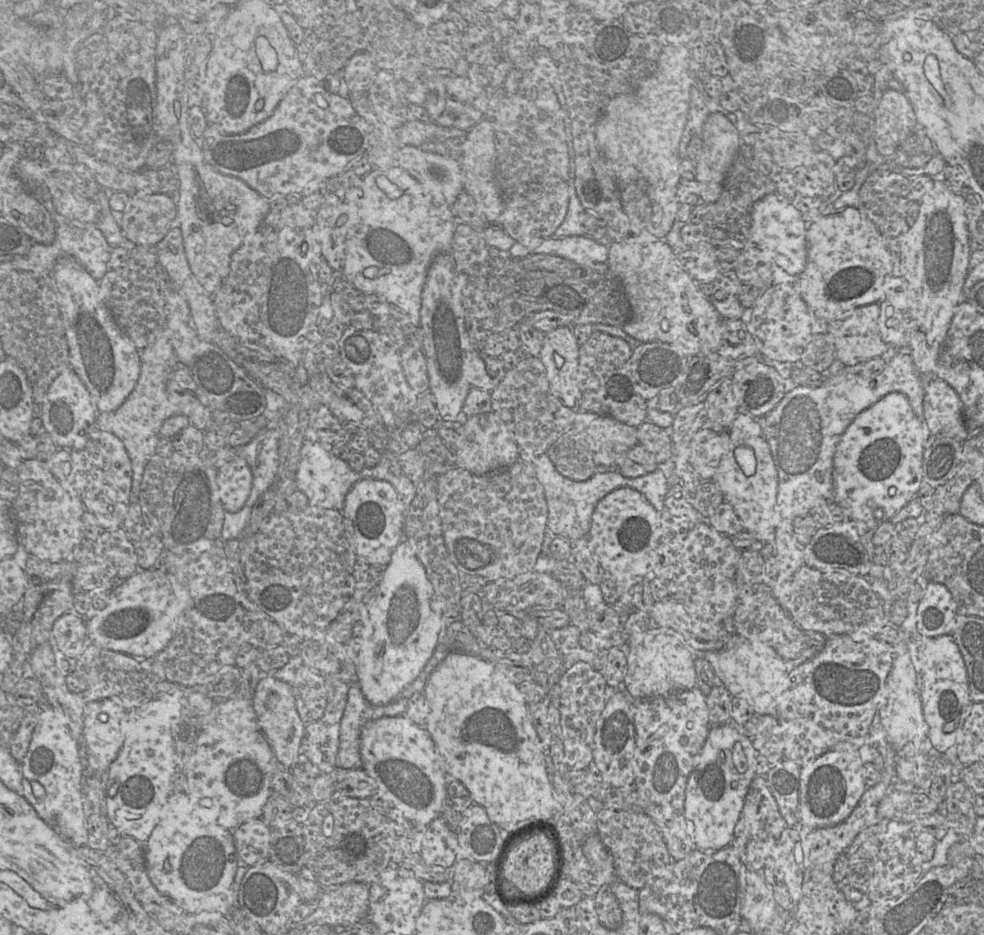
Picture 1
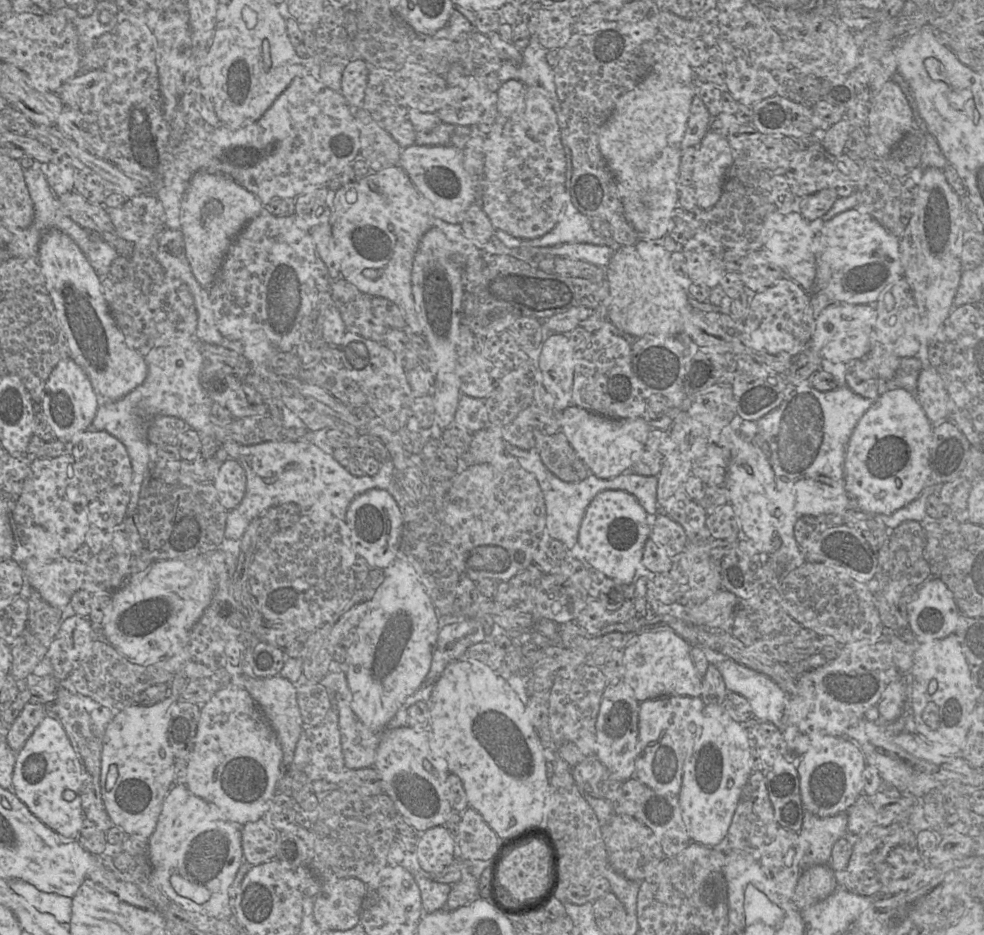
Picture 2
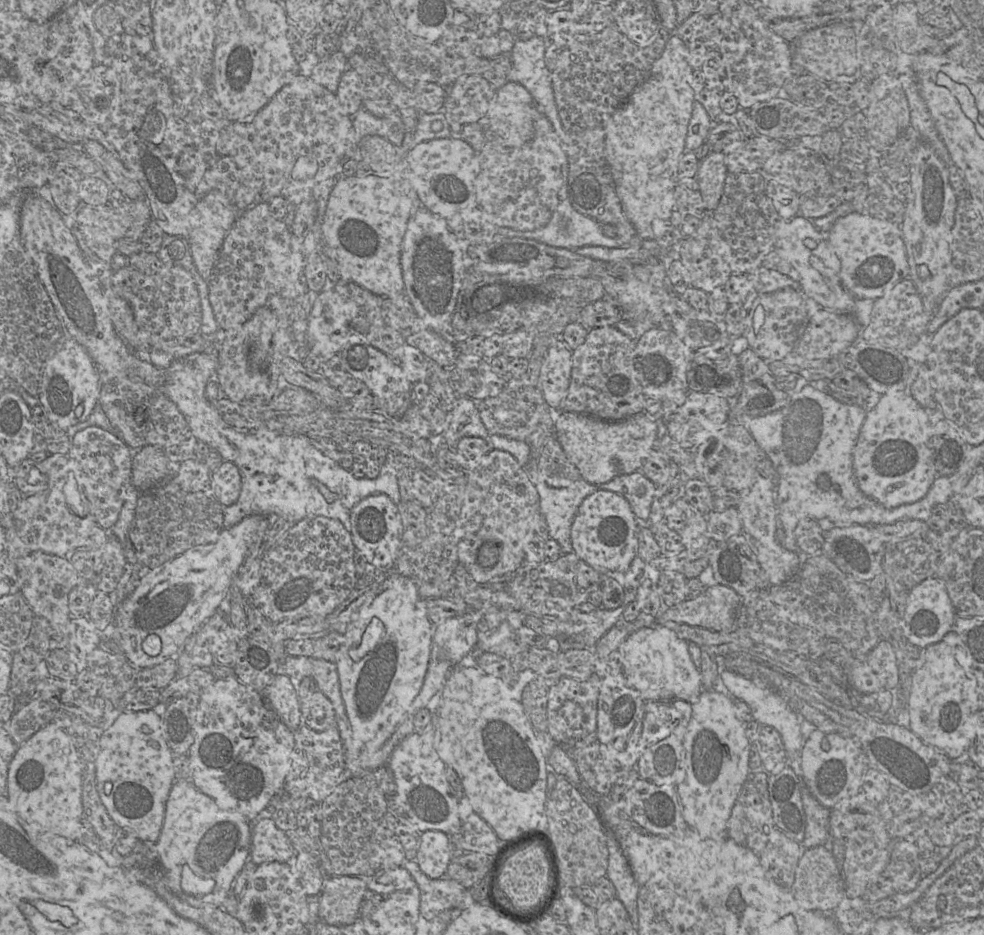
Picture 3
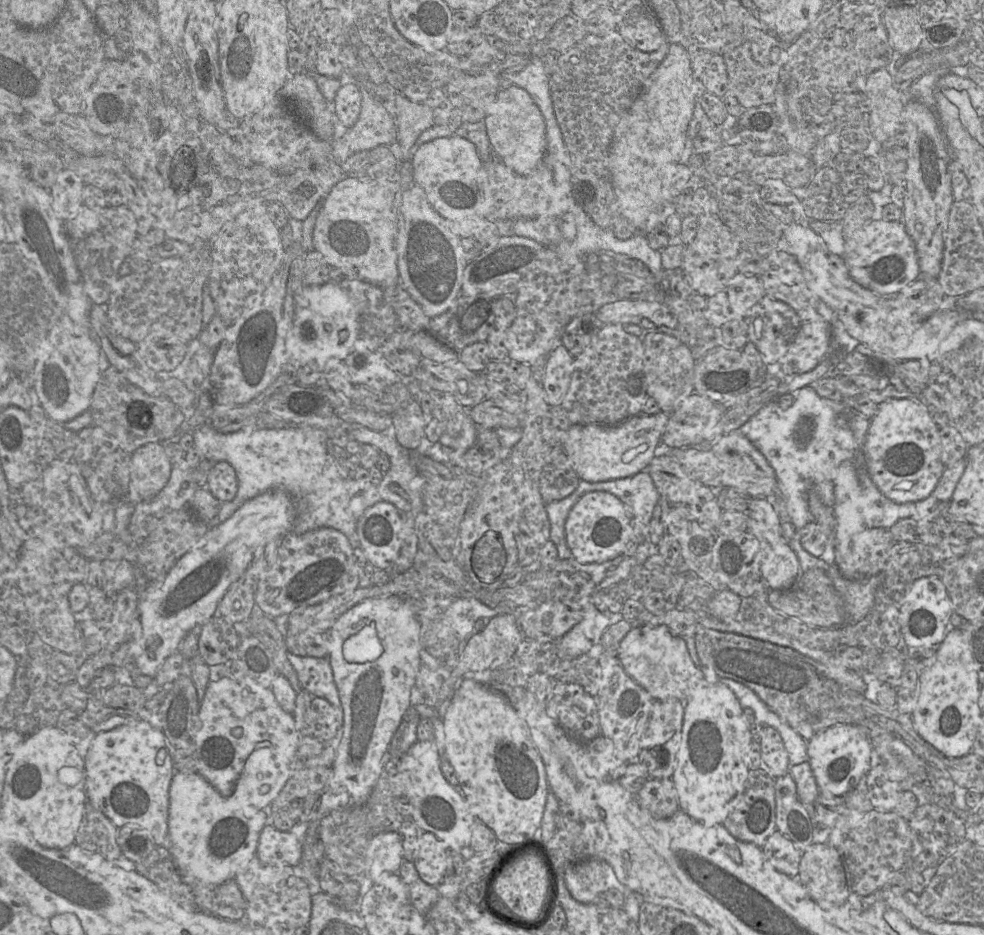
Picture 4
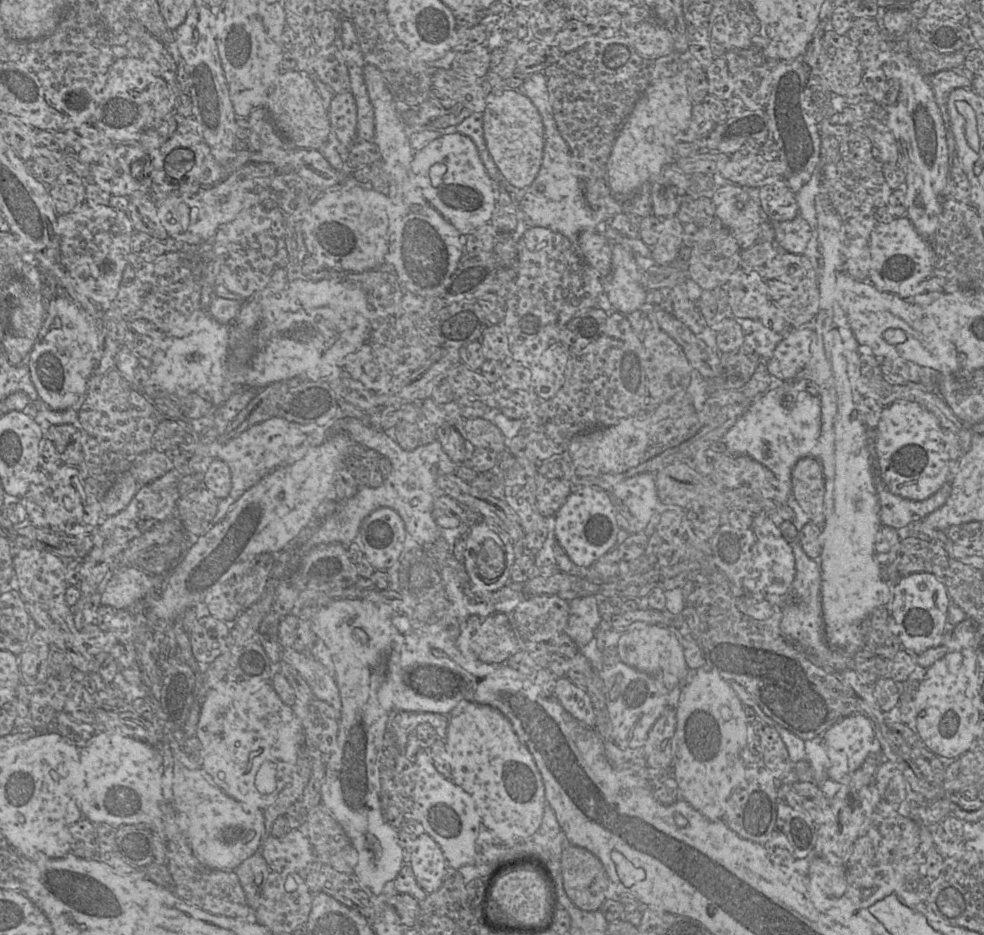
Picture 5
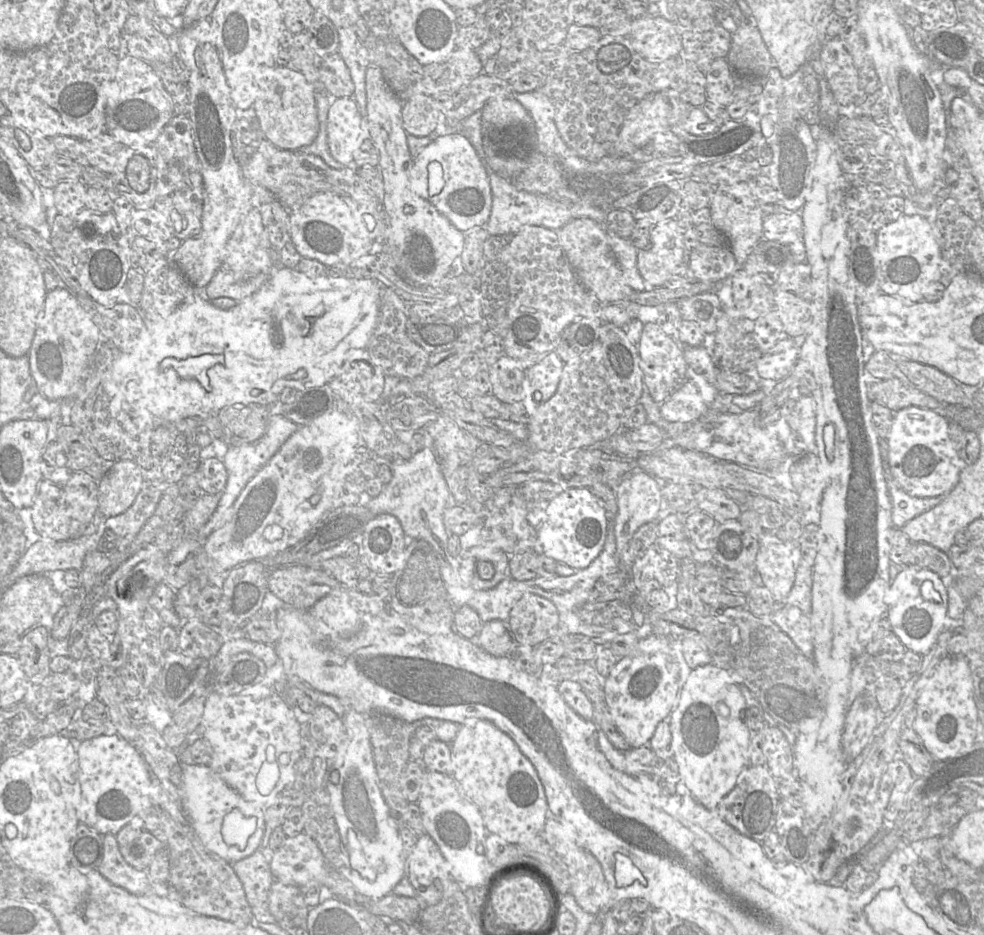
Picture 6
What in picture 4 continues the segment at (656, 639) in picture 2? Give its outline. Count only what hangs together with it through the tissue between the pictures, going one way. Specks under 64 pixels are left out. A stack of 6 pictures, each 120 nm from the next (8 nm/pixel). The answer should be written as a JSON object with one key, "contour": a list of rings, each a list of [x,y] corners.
{"contour":[[[639,626],[631,629],[619,644],[619,664],[655,700],[679,699],[686,701],[697,686],[707,685],[700,667],[695,666],[687,650],[685,639],[672,633],[666,626]]]}

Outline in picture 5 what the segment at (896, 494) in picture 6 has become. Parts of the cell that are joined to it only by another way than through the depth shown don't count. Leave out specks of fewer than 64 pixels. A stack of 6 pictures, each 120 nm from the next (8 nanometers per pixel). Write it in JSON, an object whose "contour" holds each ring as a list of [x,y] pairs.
{"contour":[[[875,472],[875,488],[879,502],[879,518],[882,526],[894,528],[897,531],[903,531],[912,524],[921,522],[928,514],[934,512],[937,508],[945,503],[946,500],[941,495],[947,495],[951,490],[951,481],[947,481],[944,486],[936,493],[926,498],[925,500],[910,500],[900,497],[890,492],[885,486],[879,473]]]}

